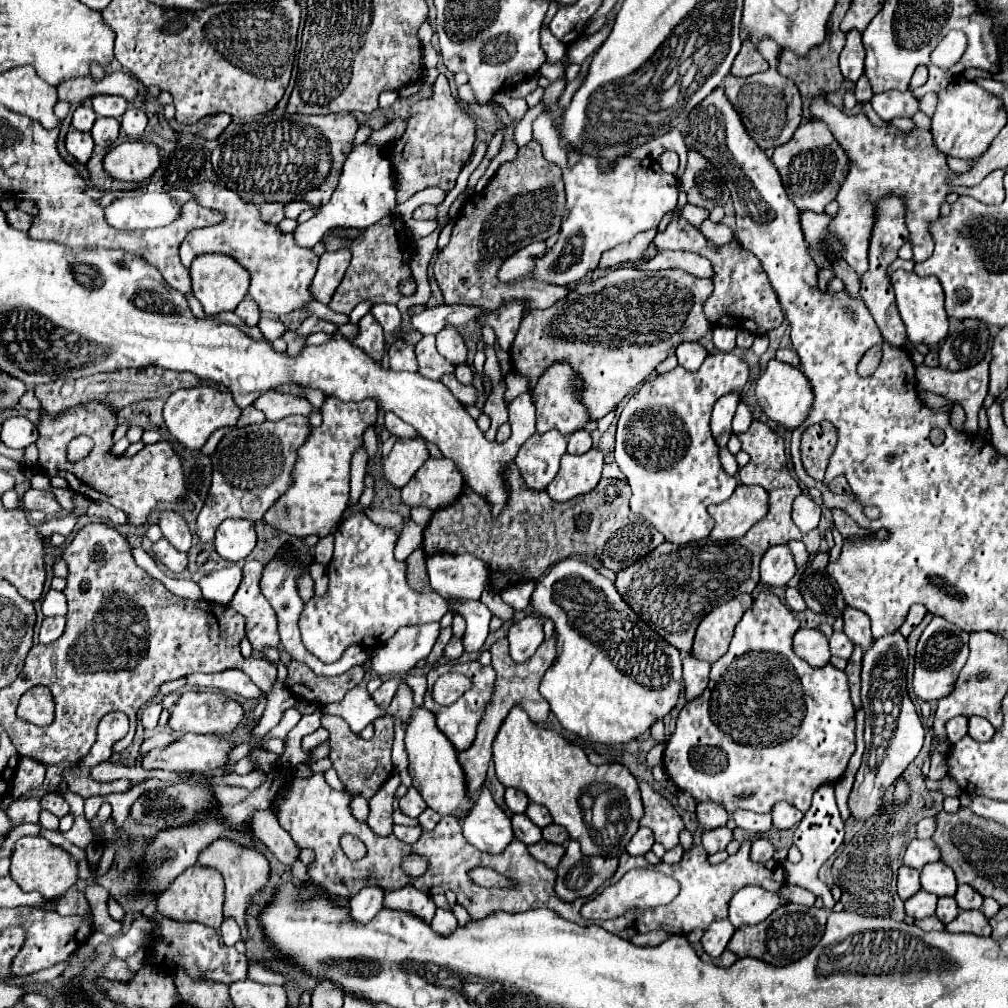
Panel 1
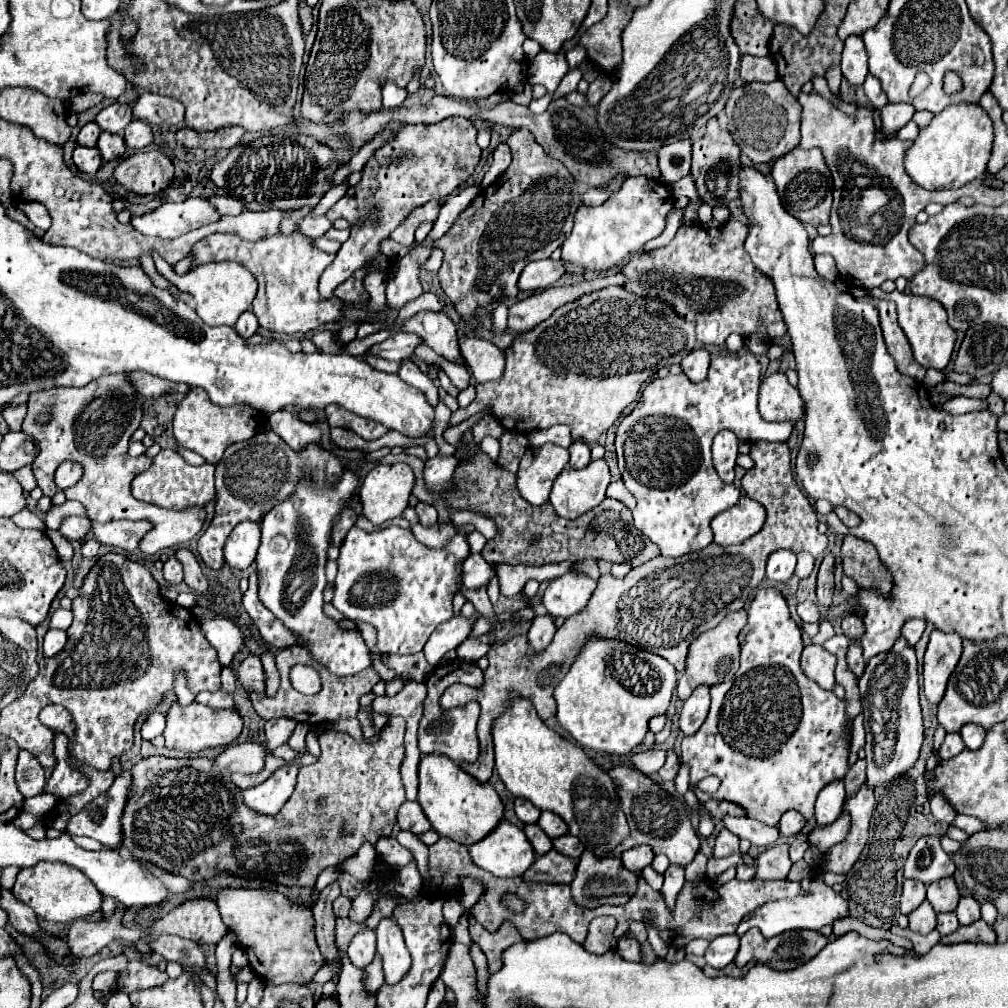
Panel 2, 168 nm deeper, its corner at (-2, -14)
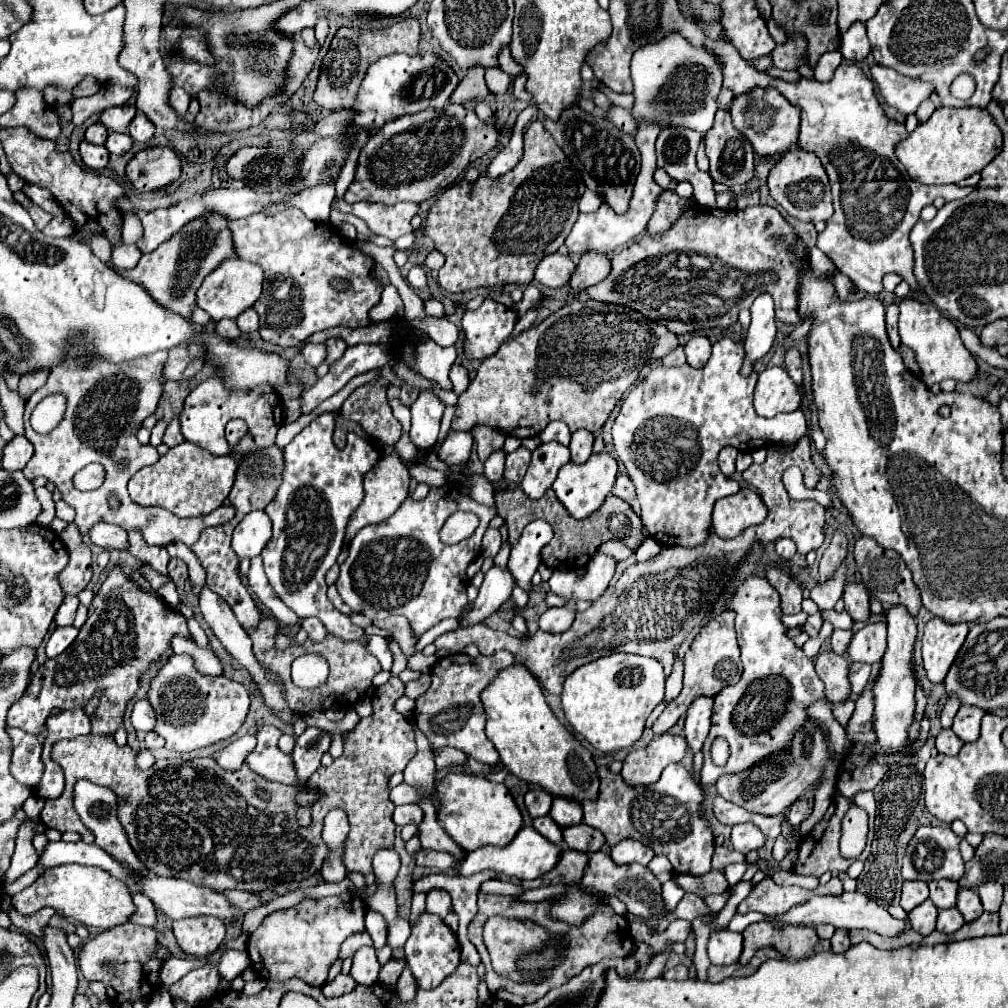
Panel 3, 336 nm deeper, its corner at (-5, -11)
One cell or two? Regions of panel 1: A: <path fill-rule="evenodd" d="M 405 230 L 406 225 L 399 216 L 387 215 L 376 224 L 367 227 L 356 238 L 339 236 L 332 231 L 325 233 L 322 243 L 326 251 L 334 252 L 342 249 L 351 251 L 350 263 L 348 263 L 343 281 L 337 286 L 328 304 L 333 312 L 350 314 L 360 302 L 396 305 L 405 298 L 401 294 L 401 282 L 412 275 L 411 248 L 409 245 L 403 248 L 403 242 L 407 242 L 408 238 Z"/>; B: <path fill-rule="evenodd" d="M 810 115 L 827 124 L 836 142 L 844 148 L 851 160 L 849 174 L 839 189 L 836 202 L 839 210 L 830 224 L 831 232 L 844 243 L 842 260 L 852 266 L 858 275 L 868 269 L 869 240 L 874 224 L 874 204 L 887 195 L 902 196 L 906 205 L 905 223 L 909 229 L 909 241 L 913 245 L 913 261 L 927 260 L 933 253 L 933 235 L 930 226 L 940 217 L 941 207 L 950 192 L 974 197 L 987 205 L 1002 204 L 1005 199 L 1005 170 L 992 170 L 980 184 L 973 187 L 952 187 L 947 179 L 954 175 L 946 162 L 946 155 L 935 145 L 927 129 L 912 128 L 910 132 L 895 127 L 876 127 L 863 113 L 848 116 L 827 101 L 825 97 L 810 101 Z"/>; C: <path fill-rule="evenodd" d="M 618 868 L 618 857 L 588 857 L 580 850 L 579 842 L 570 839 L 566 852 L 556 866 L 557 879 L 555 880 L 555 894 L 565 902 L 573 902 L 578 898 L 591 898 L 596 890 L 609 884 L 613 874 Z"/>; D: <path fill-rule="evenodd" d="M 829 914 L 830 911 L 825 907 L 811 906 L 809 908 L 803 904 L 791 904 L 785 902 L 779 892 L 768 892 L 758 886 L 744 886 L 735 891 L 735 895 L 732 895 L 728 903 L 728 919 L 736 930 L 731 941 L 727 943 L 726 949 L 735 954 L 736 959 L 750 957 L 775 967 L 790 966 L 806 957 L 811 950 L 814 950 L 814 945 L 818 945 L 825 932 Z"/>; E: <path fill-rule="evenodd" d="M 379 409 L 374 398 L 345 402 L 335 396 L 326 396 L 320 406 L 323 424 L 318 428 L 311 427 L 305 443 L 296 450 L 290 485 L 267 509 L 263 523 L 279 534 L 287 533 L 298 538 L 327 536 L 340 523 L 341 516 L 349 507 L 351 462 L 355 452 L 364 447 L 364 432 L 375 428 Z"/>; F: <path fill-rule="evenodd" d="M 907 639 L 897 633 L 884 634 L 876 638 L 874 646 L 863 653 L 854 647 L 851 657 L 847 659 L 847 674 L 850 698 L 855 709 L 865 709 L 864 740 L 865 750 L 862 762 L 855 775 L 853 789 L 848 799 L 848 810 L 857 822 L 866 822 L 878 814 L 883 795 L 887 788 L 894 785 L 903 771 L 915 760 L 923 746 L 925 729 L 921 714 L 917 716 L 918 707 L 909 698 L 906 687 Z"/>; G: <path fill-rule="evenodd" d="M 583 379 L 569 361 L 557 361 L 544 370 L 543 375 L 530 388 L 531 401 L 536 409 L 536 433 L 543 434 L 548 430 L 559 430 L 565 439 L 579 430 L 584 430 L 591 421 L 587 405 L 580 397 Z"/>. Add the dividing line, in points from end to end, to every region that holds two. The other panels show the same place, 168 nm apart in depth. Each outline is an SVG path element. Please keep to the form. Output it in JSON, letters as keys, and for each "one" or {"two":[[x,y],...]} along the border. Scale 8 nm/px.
{"A":"one","B":"one","C":"one","D":{"two":[[784,901],[761,921],[736,928]]},"E":"one","F":{"two":[[864,653],[861,660],[859,694],[862,706]]},"G":"one"}

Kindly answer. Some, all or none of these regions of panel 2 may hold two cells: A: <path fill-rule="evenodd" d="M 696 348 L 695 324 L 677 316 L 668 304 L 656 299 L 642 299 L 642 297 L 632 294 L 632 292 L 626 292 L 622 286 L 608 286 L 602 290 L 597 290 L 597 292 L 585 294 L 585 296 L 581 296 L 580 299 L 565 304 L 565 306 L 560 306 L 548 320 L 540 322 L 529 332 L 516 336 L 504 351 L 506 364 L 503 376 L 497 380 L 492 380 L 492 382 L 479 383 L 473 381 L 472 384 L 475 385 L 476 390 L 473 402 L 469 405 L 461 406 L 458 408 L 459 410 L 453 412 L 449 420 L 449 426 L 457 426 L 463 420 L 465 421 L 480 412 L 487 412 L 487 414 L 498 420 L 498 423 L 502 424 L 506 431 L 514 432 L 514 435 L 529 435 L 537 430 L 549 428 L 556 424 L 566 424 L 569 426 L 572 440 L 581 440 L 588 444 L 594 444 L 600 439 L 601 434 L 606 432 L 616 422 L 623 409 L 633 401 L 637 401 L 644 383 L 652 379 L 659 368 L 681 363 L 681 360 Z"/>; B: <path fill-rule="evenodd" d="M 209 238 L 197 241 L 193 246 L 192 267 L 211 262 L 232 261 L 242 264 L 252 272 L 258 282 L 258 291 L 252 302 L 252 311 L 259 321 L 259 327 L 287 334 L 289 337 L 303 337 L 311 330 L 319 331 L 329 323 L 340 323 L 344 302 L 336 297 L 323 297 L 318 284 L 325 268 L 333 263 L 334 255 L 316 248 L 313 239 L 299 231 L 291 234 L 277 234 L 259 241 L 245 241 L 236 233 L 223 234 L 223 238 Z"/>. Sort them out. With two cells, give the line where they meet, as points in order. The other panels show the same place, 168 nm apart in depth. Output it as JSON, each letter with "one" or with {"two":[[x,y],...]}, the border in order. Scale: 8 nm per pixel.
{"A":"one","B":"one"}

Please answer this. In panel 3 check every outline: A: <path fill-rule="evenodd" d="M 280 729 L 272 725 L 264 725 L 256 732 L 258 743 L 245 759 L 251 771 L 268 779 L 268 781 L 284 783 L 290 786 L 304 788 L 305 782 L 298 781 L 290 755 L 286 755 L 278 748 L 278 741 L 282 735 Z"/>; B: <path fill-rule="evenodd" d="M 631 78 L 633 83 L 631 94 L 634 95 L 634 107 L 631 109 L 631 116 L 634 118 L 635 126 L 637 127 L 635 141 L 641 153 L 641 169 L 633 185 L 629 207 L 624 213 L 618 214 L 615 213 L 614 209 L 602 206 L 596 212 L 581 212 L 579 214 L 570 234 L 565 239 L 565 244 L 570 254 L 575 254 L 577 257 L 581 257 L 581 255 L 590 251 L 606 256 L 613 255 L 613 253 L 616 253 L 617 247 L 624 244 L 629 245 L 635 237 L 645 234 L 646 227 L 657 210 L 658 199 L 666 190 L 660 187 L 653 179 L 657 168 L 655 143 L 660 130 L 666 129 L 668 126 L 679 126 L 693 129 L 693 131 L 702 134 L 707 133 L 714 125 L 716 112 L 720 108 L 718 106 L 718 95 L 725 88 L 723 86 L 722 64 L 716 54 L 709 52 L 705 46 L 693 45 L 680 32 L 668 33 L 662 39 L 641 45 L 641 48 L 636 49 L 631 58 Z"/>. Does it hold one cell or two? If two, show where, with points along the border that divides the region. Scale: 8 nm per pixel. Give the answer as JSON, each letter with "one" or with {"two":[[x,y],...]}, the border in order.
{"A":"one","B":{"two":[[637,127],[642,123],[653,121],[661,129]]}}

